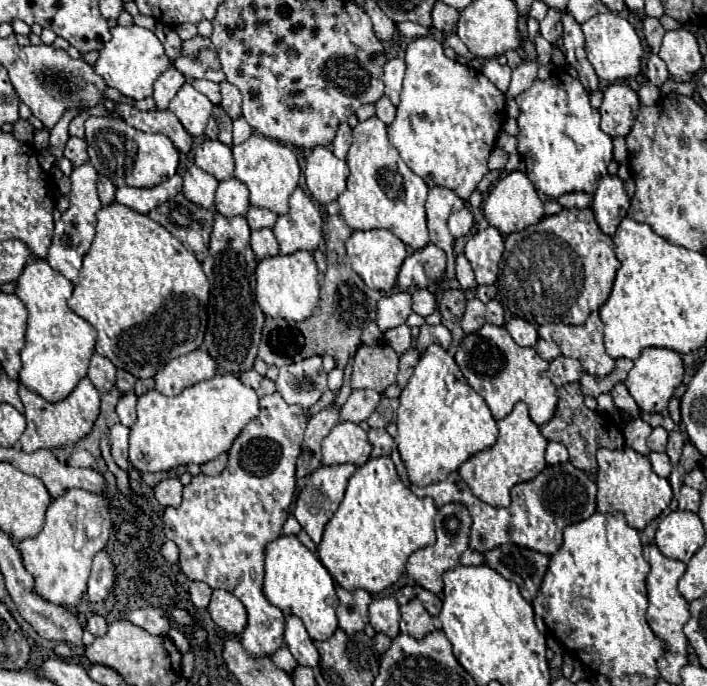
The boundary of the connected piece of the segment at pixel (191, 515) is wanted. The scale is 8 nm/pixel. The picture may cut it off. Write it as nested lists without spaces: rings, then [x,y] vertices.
[[[274,392],[260,398],[260,416],[250,420],[240,436],[228,450],[228,464],[218,476],[198,474],[184,486],[182,504],[178,508],[166,508],[164,536],[180,548],[180,568],[190,580],[206,582],[210,588],[224,588],[232,592],[248,610],[248,624],[242,632],[244,648],[254,656],[270,656],[284,646],[284,624],[286,618],[280,608],[270,604],[262,592],[264,582],[264,548],[268,542],[282,534],[282,526],[288,518],[288,506],[292,504],[296,486],[296,460],[306,430],[306,416],[300,406],[290,406],[284,398]]]

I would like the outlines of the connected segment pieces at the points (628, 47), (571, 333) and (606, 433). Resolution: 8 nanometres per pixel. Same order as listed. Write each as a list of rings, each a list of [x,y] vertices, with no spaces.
[[[610,12],[596,14],[582,24],[582,32],[586,38],[586,56],[590,64],[594,66],[598,78],[606,82],[616,82],[616,80],[626,80],[640,74],[644,48],[636,28],[626,18],[622,18],[620,14],[610,14]]]
[[[592,314],[580,326],[550,324],[550,336],[562,348],[562,354],[580,360],[582,368],[592,376],[606,376],[614,368],[614,360],[604,350],[602,330],[604,324],[598,314]]]
[[[570,382],[570,384],[564,384],[564,386],[558,388],[558,408],[556,408],[556,414],[554,414],[554,418],[550,422],[540,426],[540,430],[542,430],[542,434],[548,440],[564,444],[568,448],[568,452],[570,452],[570,462],[578,470],[586,472],[590,478],[594,478],[596,472],[598,472],[598,468],[596,468],[596,452],[600,448],[622,450],[626,446],[622,428],[614,420],[608,420],[608,418],[600,416],[598,412],[588,410],[584,406],[584,396],[580,392],[580,384],[578,382]]]

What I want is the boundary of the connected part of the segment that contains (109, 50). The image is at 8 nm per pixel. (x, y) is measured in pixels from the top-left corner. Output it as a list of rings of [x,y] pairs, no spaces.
[[[114,26],[112,30],[112,40],[106,42],[106,46],[100,50],[100,56],[94,64],[94,72],[104,78],[106,86],[116,88],[120,94],[134,98],[134,100],[144,100],[152,96],[152,84],[164,72],[164,68],[170,66],[168,56],[164,54],[162,42],[156,38],[154,32],[140,28],[140,26]]]

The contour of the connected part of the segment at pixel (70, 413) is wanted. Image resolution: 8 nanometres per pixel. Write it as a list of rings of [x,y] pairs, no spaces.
[[[82,378],[78,386],[72,390],[72,394],[60,402],[44,400],[42,396],[30,392],[22,382],[18,386],[18,396],[24,404],[24,414],[26,414],[26,430],[20,438],[20,448],[24,452],[36,452],[40,448],[54,450],[66,444],[76,444],[92,430],[94,420],[100,412],[100,392],[88,378]]]

